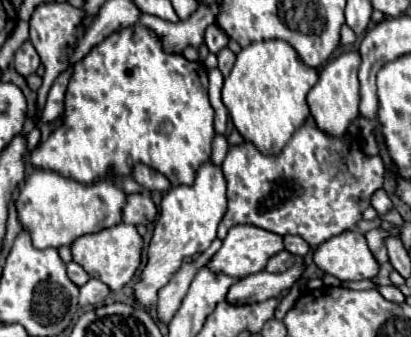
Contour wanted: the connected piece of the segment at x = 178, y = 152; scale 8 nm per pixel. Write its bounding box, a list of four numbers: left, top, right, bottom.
[31,24,215,186]

